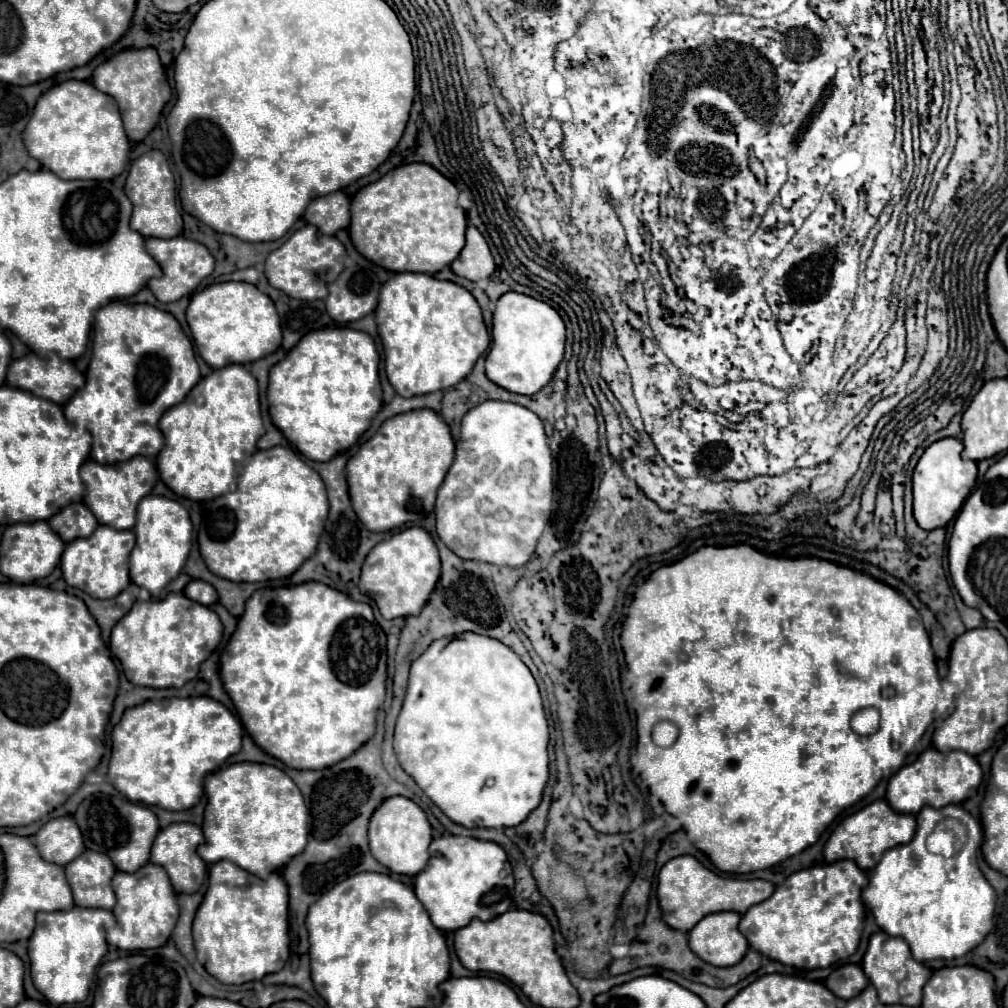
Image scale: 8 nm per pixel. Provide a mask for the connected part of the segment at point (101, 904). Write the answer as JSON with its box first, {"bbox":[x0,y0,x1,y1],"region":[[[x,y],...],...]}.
{"bbox":[65,850,115,910],"region":[[[85,850],[79,858],[65,866],[65,874],[73,890],[75,906],[105,910],[111,910],[115,906],[115,894],[111,888],[115,866],[109,856]]]}

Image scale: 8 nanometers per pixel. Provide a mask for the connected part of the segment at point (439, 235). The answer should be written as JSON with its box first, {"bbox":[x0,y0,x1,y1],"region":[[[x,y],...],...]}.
{"bbox":[349,164,465,274],"region":[[[405,164],[393,168],[377,182],[361,188],[351,202],[349,236],[361,256],[379,264],[389,272],[421,272],[437,274],[449,266],[465,246],[465,210],[459,206],[457,188],[429,164]]]}

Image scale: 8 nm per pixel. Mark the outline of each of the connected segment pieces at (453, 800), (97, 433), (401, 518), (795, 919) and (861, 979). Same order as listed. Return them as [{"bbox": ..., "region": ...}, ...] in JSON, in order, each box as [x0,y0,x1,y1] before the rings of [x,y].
[{"bbox":[393,632,549,828],"region":[[[465,632],[461,636],[449,638],[449,640],[435,640],[413,664],[411,664],[411,676],[409,676],[409,686],[407,694],[403,700],[401,714],[397,718],[395,726],[395,740],[393,748],[397,754],[397,760],[401,768],[417,782],[417,786],[455,822],[465,828],[509,828],[521,824],[539,804],[543,798],[543,788],[549,780],[549,724],[543,712],[543,700],[537,688],[537,682],[529,668],[521,662],[521,658],[505,644],[501,644],[495,638],[479,636],[473,632]]]},{"bbox":[65,302,201,464],"region":[[[111,302],[95,316],[93,358],[87,368],[87,384],[65,404],[65,418],[71,424],[85,426],[91,432],[91,458],[99,464],[117,464],[131,460],[133,456],[157,456],[163,446],[163,436],[159,428],[155,428],[159,418],[169,408],[173,408],[173,404],[179,404],[199,382],[199,378],[201,376],[193,346],[183,334],[179,322],[169,312],[149,304],[131,306],[123,302]]]},{"bbox":[345,408,455,532],"region":[[[421,408],[385,420],[345,468],[349,496],[357,518],[369,532],[387,532],[431,514],[437,488],[453,462],[453,452],[455,444],[449,426],[433,410]]]},{"bbox":[739,860,867,970],"region":[[[853,860],[795,872],[783,886],[775,888],[769,900],[743,914],[739,930],[753,950],[771,960],[803,970],[827,968],[837,960],[849,958],[859,946],[863,930],[861,890],[865,884],[867,876]]]},{"bbox":[825,964,869,1000],"region":[[[843,964],[839,968],[835,968],[829,978],[825,980],[827,988],[837,996],[837,998],[843,998],[843,1000],[849,1000],[857,994],[861,994],[861,990],[867,988],[869,980],[867,976],[863,974],[861,966],[857,964]]]}]

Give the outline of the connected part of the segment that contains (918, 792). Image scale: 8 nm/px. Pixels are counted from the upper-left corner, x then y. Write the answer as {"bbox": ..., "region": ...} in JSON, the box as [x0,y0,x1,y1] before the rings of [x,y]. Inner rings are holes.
{"bbox":[885,748,983,814],"region":[[[929,748],[913,764],[901,768],[889,780],[885,800],[895,812],[909,812],[909,814],[917,814],[923,806],[943,808],[945,804],[963,804],[967,798],[977,794],[981,778],[983,774],[975,756],[969,756],[967,752],[941,754],[939,750]]]}

